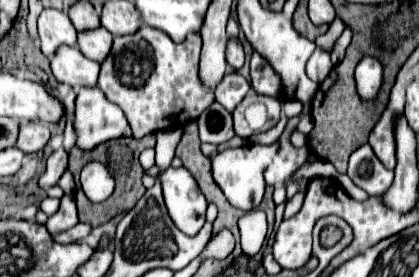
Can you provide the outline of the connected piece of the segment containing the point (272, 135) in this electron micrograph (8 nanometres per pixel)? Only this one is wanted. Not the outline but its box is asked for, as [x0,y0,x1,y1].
[249,114,287,144]

